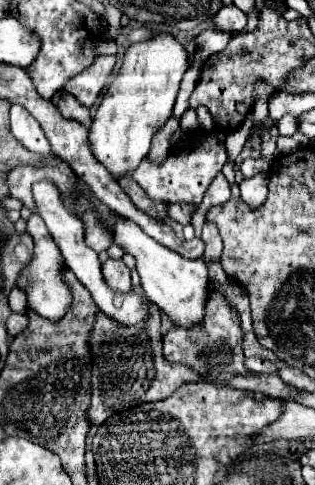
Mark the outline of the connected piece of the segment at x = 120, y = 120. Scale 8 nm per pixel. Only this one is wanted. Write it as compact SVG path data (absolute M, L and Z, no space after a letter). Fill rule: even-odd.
M156 33L154 39L128 47L120 75L104 95L88 135L94 157L116 181L138 169L150 153L152 137L172 117L172 107L188 65L184 47L168 33Z

